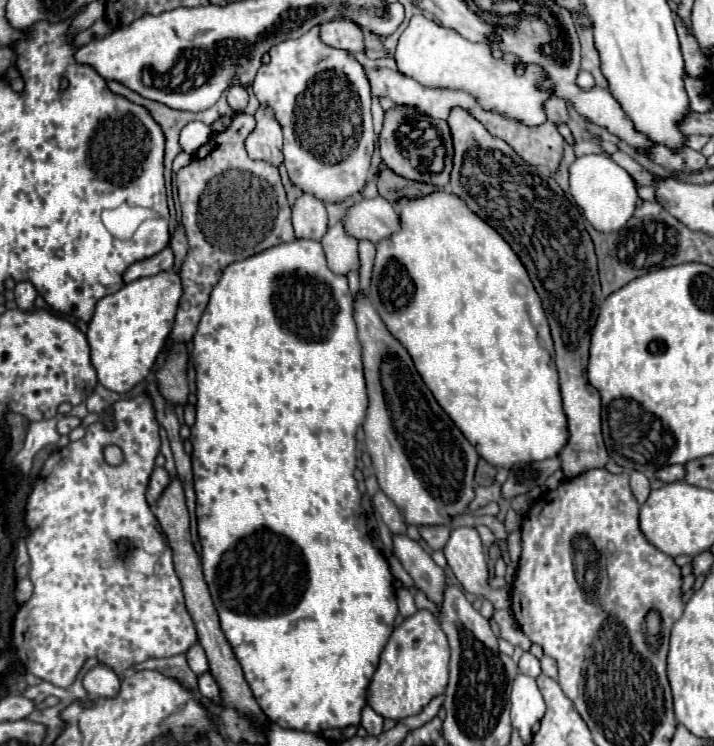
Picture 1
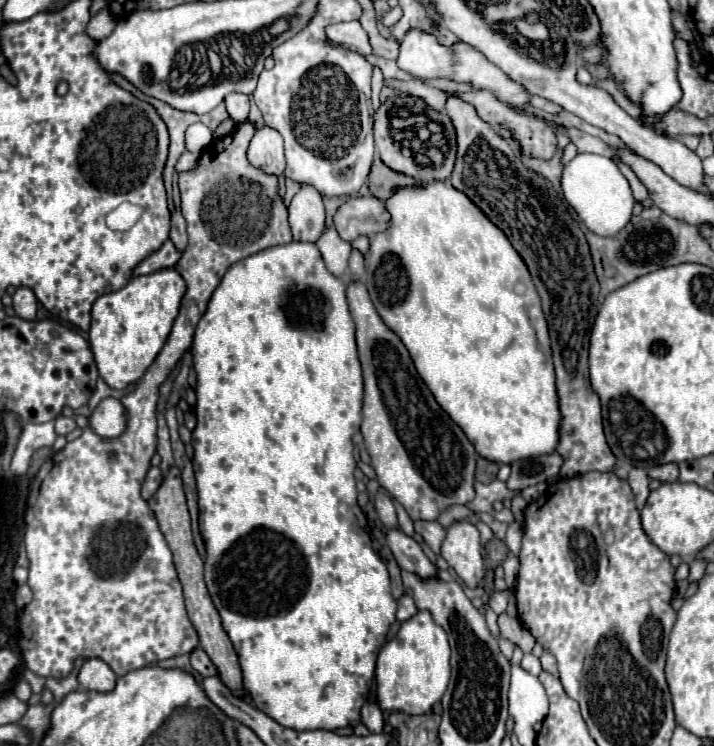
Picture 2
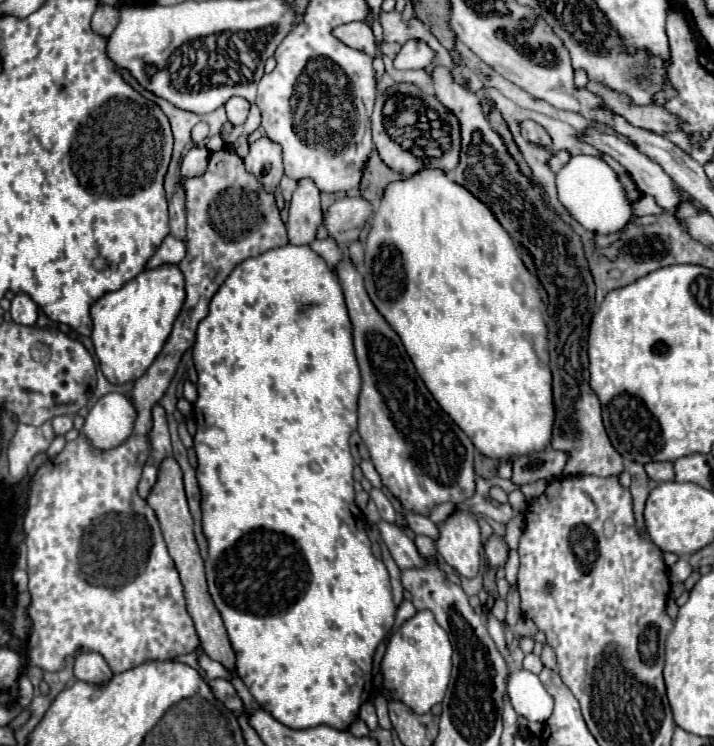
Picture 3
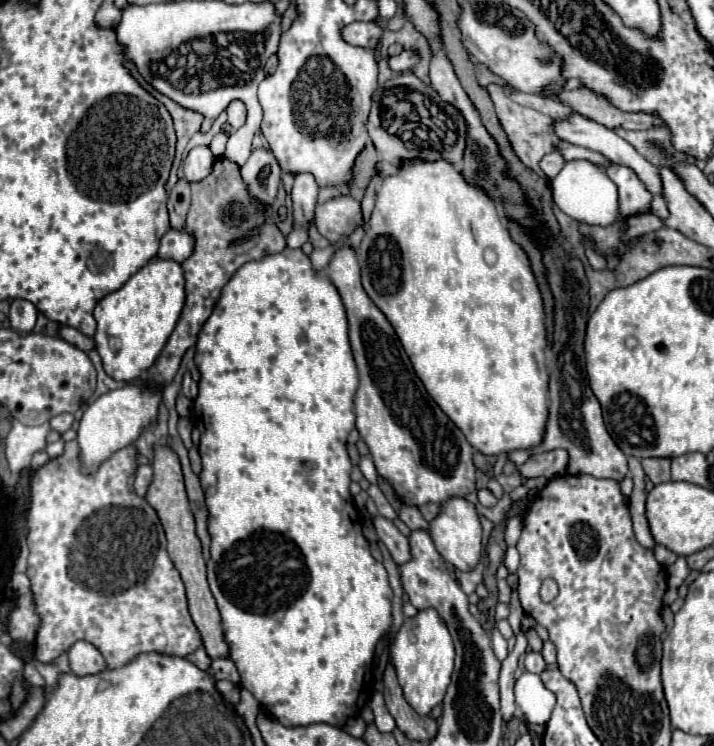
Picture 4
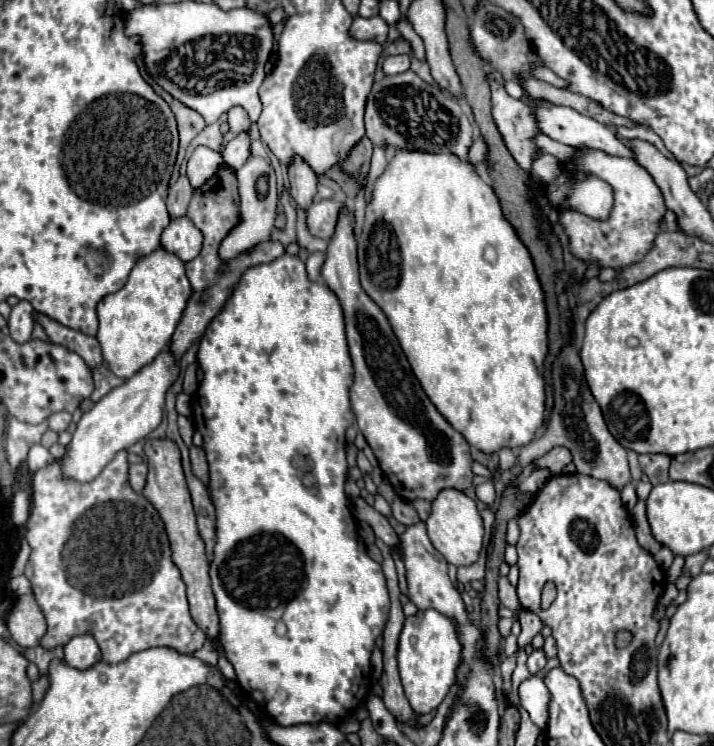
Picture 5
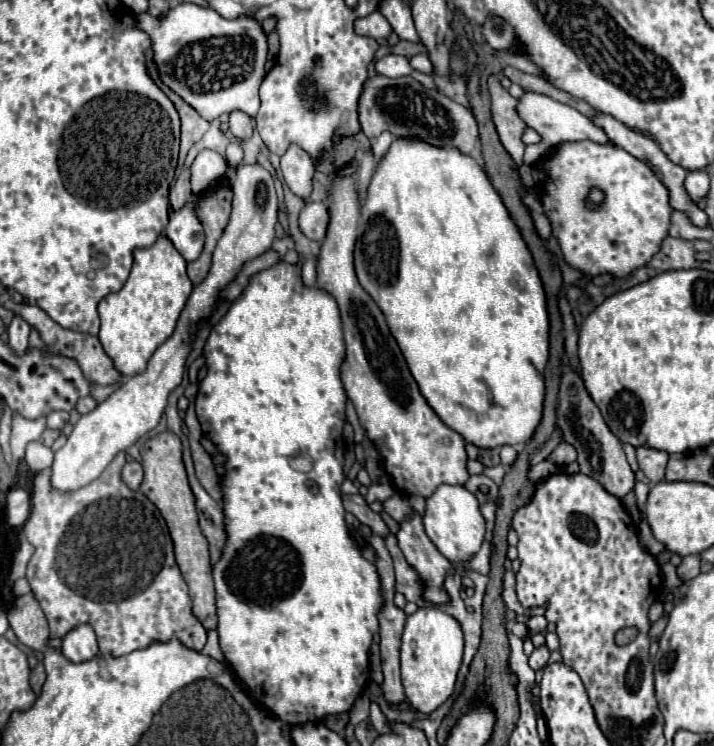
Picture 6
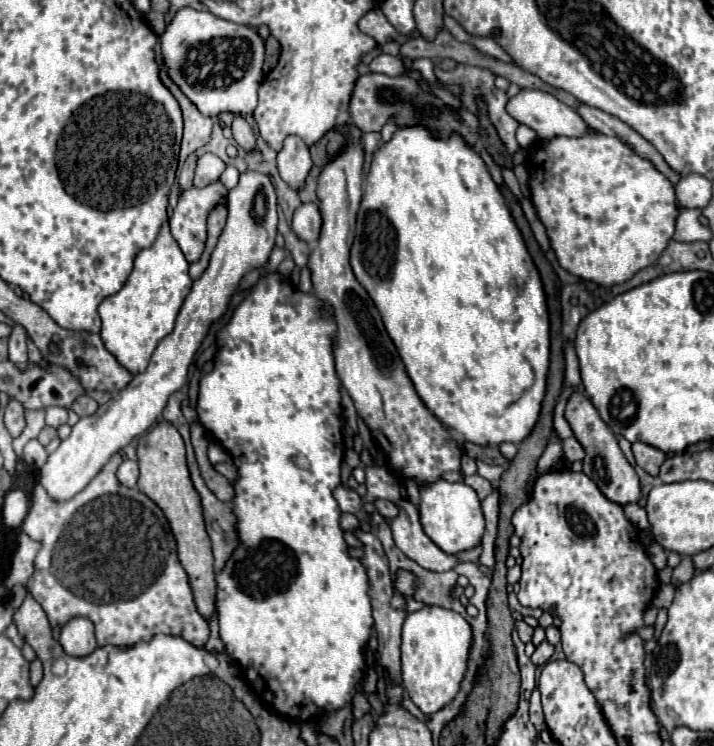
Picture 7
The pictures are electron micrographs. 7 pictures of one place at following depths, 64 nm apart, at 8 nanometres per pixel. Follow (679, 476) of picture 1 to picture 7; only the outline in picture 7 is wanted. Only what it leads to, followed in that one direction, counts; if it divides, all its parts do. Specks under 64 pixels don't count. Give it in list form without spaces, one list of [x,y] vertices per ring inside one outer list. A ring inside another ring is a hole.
[[[636,442],[634,444],[634,458],[636,458],[640,468],[644,468],[650,476],[656,478],[658,472],[660,472],[662,462],[666,460],[666,452],[658,450],[658,448],[652,448],[652,446],[644,444],[644,442]]]

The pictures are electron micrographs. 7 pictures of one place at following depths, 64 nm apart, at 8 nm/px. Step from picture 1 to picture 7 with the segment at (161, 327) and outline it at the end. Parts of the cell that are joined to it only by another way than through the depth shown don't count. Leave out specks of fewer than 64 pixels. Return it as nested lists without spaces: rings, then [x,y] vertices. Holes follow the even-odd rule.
[[[164,224],[156,242],[150,248],[140,250],[136,254],[134,270],[128,276],[122,290],[104,298],[98,306],[98,314],[102,318],[100,338],[106,350],[130,374],[144,372],[158,342],[174,330],[176,316],[190,288],[192,278],[188,276],[188,262],[184,260],[184,254],[180,252],[176,240],[172,240],[168,224]]]

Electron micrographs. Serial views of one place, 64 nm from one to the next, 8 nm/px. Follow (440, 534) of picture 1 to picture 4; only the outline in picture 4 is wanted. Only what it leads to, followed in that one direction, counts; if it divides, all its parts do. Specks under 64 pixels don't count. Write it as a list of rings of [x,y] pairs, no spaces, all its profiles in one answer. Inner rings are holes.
[[[402,504],[402,508],[400,508],[400,518],[406,522],[406,526],[408,526],[410,530],[426,530],[426,532],[428,532],[428,528],[430,528],[430,524],[428,524],[428,522],[424,520],[424,516],[420,514],[420,510],[414,508],[414,506]]]

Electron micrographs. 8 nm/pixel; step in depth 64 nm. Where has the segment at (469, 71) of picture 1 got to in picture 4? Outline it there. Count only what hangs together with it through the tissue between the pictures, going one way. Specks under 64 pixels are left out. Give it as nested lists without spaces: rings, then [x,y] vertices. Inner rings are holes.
[[[404,50],[402,54],[392,56],[392,58],[388,60],[388,64],[390,64],[390,68],[392,68],[394,72],[410,70],[410,68],[412,68],[412,66],[416,66],[418,62],[420,62],[420,56],[418,56],[418,52],[416,52],[416,50]]]

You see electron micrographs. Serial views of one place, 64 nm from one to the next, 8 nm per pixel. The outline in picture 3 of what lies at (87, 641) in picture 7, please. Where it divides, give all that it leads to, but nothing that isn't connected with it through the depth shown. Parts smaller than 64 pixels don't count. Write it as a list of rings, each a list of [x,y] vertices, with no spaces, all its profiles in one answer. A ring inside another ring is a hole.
[[[82,652],[76,656],[74,674],[76,680],[88,684],[106,684],[112,678],[112,670],[108,668],[106,660],[94,652]]]

